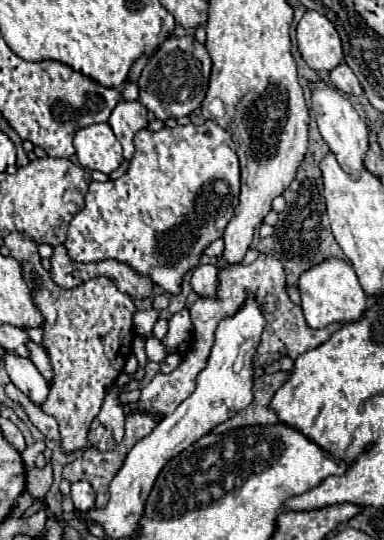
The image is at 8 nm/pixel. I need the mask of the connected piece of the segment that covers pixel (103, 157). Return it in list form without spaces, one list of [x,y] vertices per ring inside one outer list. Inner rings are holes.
[[[93,124],[75,132],[73,144],[79,164],[87,170],[111,174],[123,160],[121,144],[117,142],[109,124]]]

